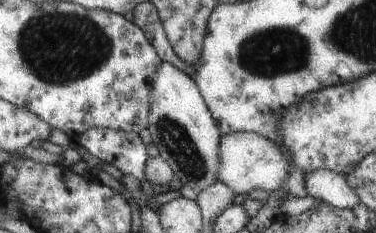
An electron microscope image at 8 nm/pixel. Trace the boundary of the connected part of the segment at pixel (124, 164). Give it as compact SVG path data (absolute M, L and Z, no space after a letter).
M89 128L76 136L75 145L81 147L95 163L110 163L125 175L133 175L147 187L146 163L150 159L138 133L122 129Z

